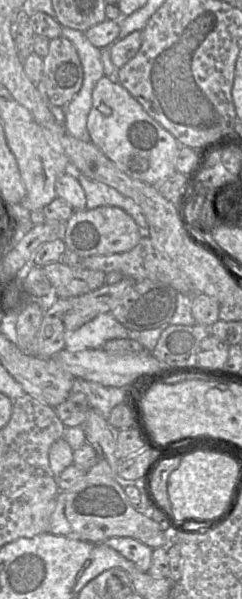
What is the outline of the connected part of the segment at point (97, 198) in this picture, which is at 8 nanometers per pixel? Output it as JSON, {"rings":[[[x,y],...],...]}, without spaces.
{"rings":[[[73,169],[75,176],[86,195],[86,209],[94,209],[101,206],[119,207],[129,214],[141,231],[148,229],[147,221],[143,215],[141,208],[135,202],[120,194],[114,188],[92,180],[77,169]]]}

